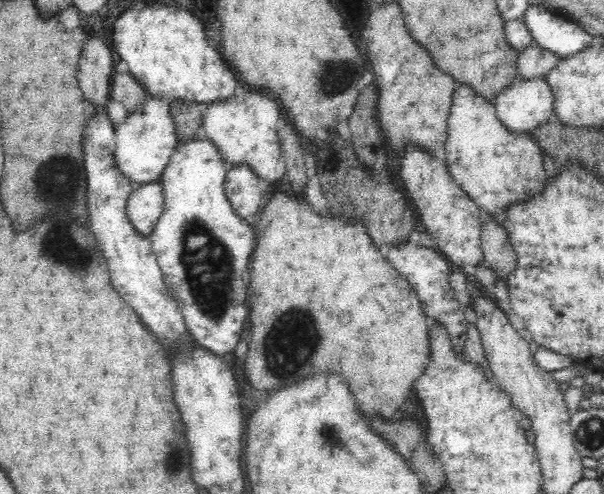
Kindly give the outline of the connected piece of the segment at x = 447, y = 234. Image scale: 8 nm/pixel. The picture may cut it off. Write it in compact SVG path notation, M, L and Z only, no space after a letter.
M414 144L404 148L400 164L400 180L408 200L414 202L426 233L436 241L435 248L451 267L463 270L465 265L478 268L483 262L481 251L482 210L456 184L444 162Z

